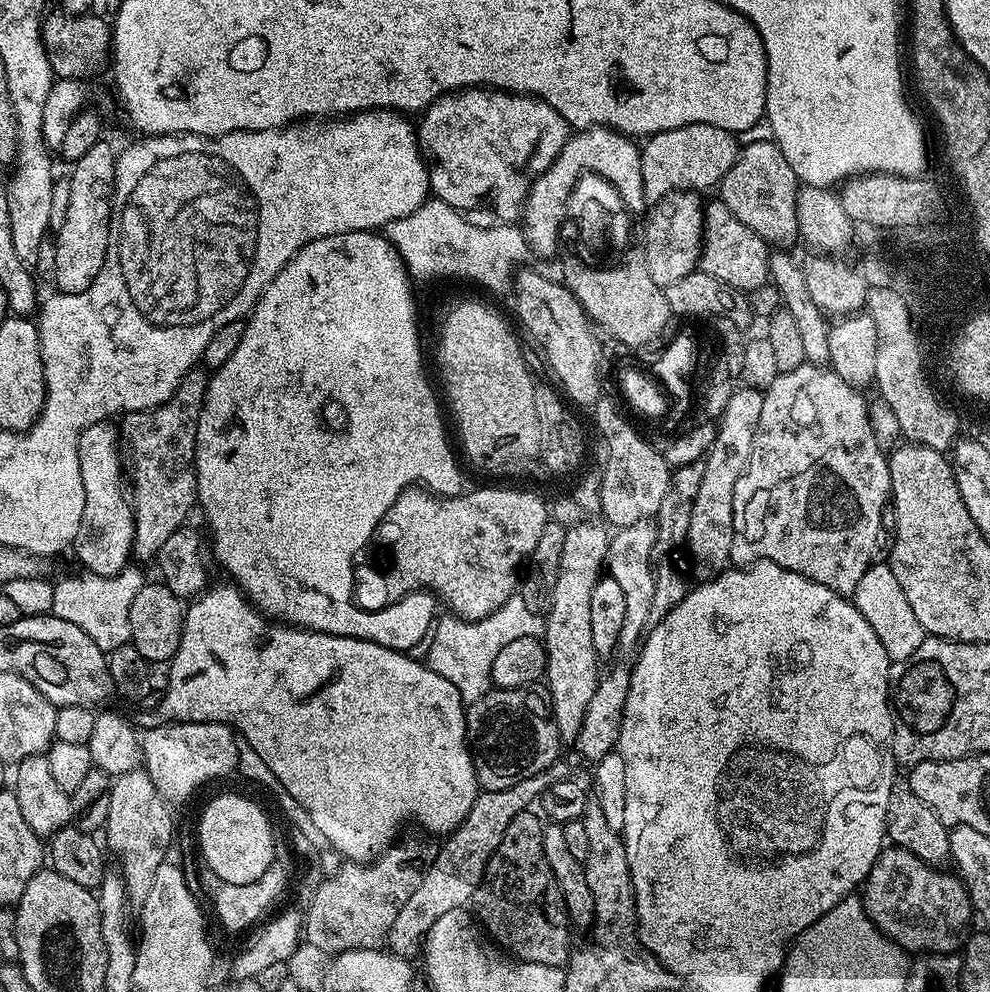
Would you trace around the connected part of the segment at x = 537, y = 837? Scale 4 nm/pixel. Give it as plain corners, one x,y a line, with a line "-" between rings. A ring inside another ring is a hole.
527,810
518,813
507,826
502,842
494,850
494,854
484,871
482,882
476,891
474,915
482,925
483,931
507,955
542,966
560,968
567,965
570,955
570,947
568,948
568,932
570,933
568,912
564,908
564,899
560,893
558,882
554,878
554,874
546,862
546,854
542,850
545,821
539,815
536,817
533,812

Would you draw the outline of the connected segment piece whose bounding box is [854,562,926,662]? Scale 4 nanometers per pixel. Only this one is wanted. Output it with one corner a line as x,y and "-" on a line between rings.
873,562
862,574
854,593
856,609
860,611
860,619
874,630
878,642
886,648
889,661
910,660
910,653
922,646
926,635
922,622
914,614
906,594
902,594
902,586
898,586
898,578
894,578
891,563

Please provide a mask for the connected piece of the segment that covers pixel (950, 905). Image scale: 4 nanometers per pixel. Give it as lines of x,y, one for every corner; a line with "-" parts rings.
895,846
885,847
880,857
874,862
867,880
862,885
864,909
874,926
886,938
890,938
899,948
908,954
931,954
933,952
959,953
969,935
968,923
974,920
972,900
959,875
951,871
940,872
939,867
922,862
910,850
902,850

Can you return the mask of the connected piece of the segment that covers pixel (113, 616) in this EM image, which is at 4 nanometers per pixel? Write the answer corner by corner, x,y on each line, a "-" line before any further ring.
129,564
121,572
112,576
96,575
87,570
68,576
53,585
51,596
51,615
71,622
85,630
94,644
105,654
130,642
130,605
138,590
146,583
139,565

